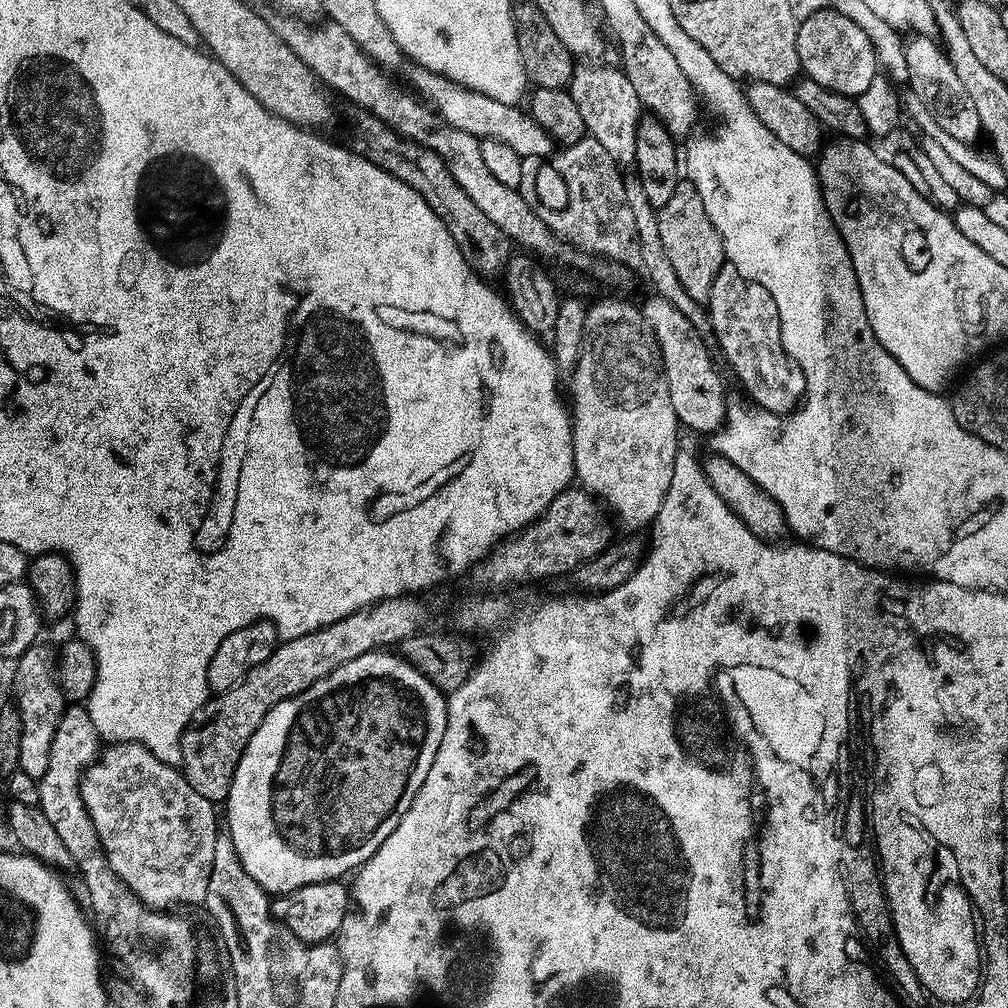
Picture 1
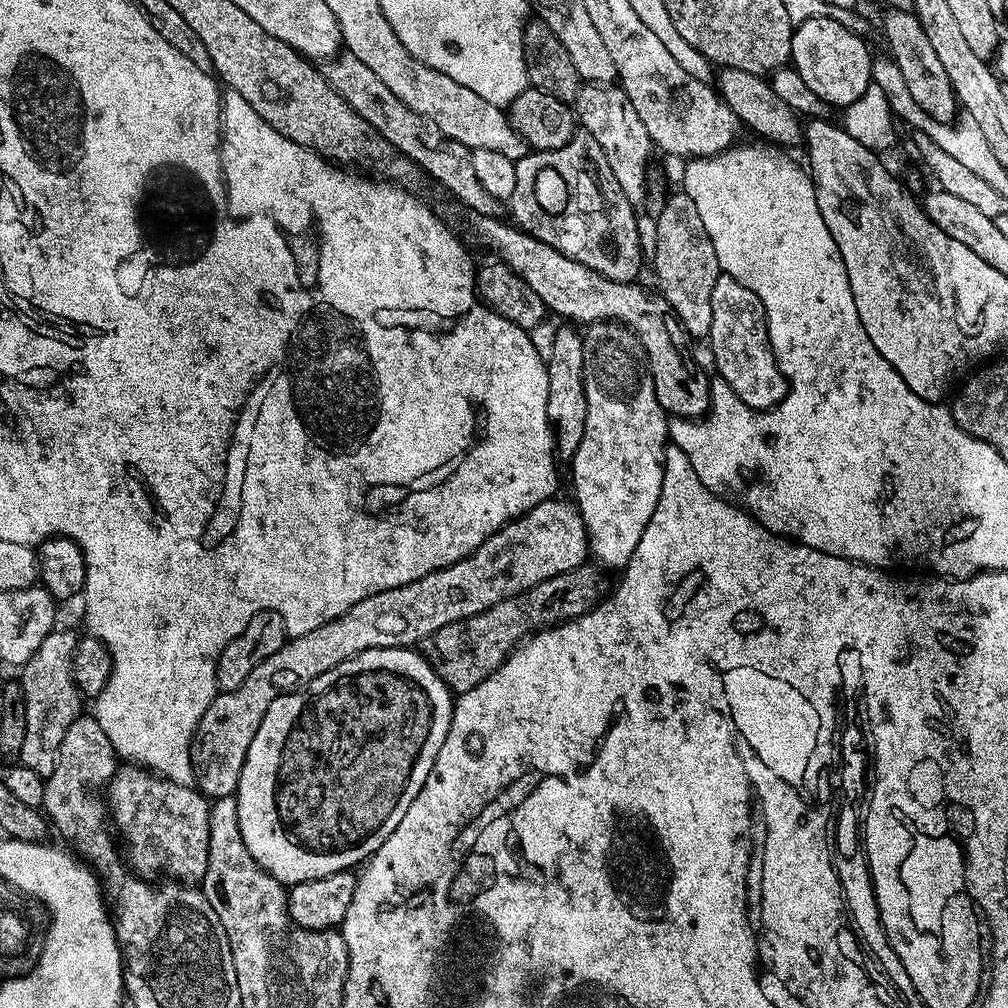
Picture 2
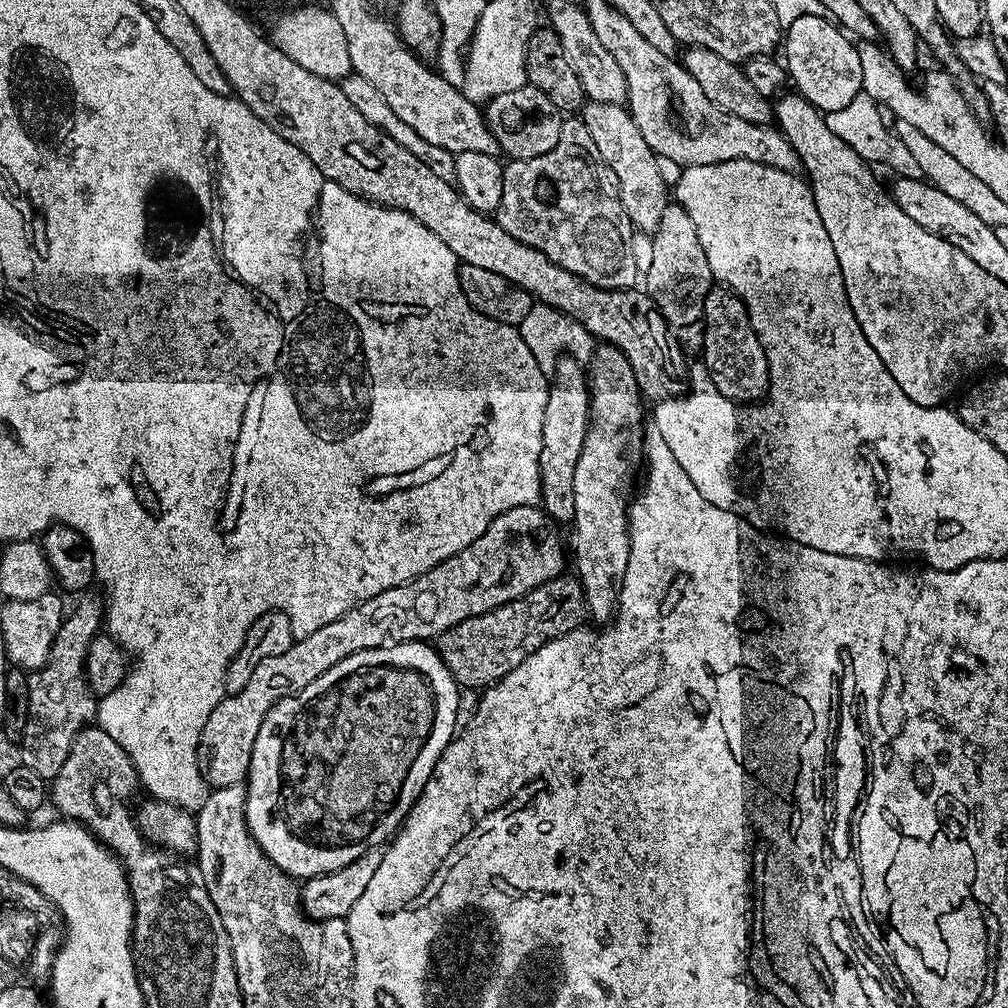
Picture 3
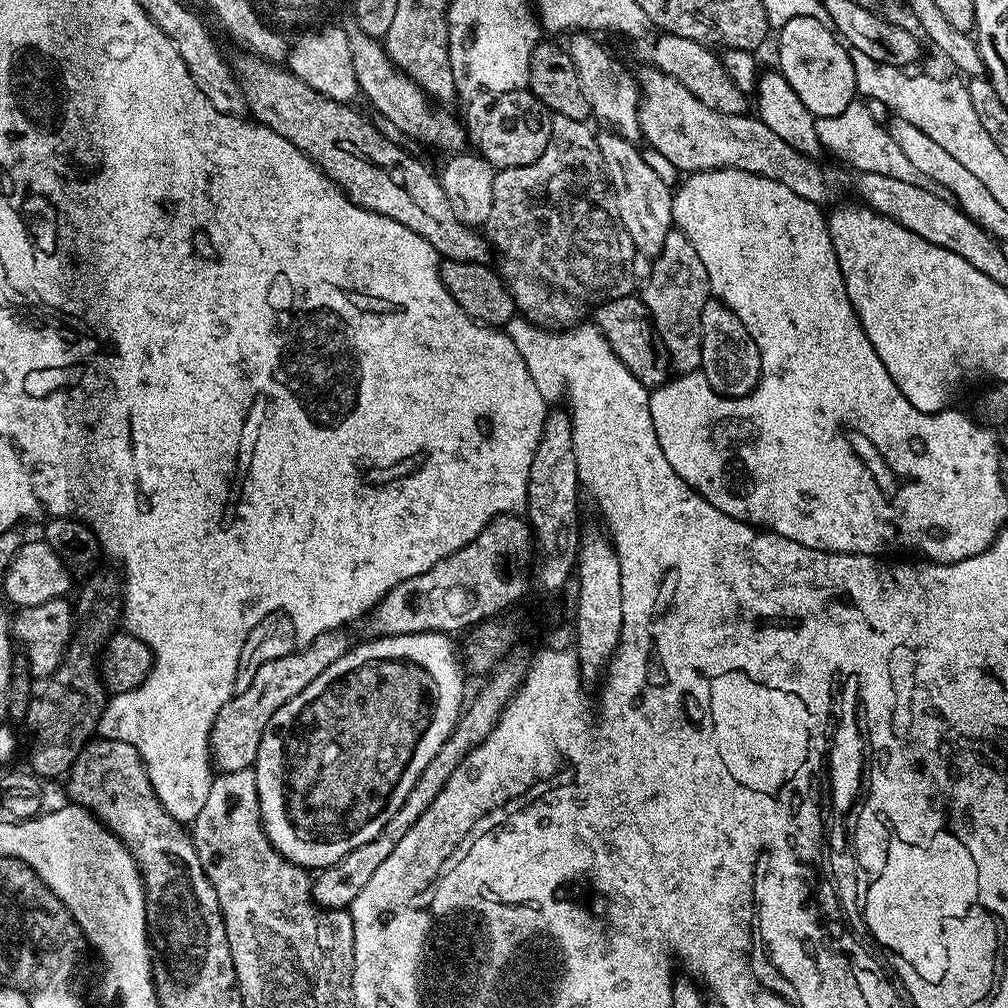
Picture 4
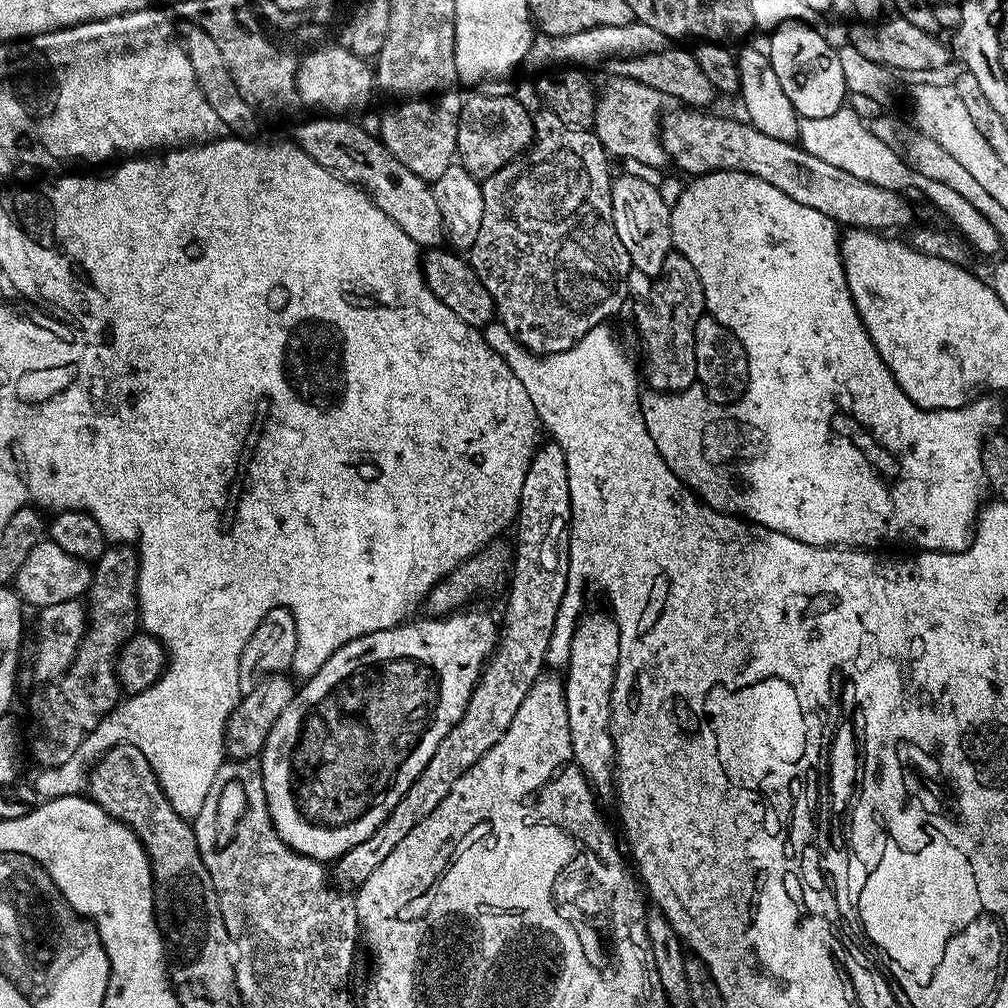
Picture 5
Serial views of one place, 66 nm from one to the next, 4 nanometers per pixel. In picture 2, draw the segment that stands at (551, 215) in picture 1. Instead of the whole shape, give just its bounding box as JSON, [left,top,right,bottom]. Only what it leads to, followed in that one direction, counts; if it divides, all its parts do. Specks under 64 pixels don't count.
[510,130,640,283]

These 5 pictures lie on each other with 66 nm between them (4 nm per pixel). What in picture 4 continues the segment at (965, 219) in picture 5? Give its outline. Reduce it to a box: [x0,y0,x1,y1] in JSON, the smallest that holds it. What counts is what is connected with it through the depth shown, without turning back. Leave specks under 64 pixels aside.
[816,102,949,199]

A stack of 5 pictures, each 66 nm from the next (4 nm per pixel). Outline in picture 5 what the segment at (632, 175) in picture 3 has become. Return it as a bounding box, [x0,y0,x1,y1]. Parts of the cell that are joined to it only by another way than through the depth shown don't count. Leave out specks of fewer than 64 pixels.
[612,175,674,278]

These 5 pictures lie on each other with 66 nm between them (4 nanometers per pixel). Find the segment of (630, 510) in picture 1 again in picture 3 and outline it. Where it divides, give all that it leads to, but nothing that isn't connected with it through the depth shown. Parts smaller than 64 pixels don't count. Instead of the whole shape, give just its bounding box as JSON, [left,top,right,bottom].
[570,343,644,622]

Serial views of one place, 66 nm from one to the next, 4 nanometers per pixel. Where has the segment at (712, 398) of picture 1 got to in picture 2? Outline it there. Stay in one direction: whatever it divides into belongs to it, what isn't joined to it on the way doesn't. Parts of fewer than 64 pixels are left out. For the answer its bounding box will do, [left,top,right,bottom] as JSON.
[471,214,712,418]

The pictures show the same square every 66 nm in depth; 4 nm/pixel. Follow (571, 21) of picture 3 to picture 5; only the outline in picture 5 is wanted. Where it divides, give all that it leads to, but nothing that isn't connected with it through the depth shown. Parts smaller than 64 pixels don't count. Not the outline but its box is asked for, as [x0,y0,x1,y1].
[594,75,669,168]

